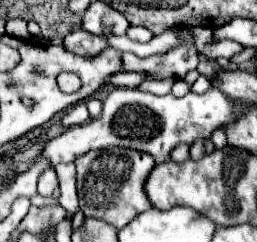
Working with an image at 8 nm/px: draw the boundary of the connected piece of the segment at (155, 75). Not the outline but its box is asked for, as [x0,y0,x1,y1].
[122,35,198,79]

